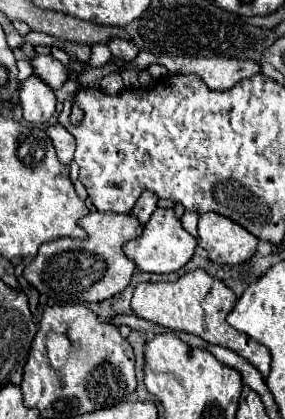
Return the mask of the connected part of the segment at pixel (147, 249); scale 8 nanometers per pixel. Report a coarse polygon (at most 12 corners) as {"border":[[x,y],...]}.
{"border":[[154,210],[142,236],[122,246],[138,270],[170,274],[196,238],[172,210]]}

